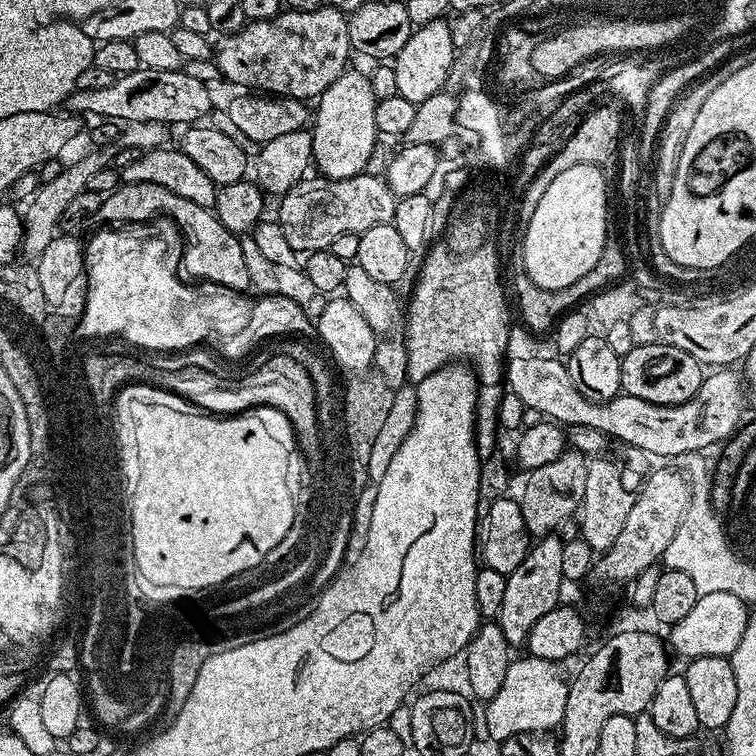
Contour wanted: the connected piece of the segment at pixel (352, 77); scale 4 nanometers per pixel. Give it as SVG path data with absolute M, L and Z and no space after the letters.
M346 70L318 98L316 121L310 124L312 133L312 164L321 177L345 180L361 175L367 159L378 145L378 133L374 126L376 95L372 81L360 72Z

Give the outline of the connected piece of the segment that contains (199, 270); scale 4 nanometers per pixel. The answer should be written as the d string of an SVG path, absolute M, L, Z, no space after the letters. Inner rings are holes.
M154 182L121 183L120 187L104 196L98 214L94 214L92 224L96 226L133 226L157 218L167 218L176 223L183 237L183 271L188 271L196 280L214 284L227 290L244 290L249 287L250 277L246 258L242 254L240 236L226 230L211 208L203 208L190 198L166 190L166 186Z

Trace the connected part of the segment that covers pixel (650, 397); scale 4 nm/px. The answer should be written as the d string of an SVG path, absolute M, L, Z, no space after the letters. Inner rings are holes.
M637 343L621 359L621 389L629 396L655 404L681 404L693 399L704 384L705 365L700 364L690 354L686 354L686 350L678 350L678 346L651 343Z

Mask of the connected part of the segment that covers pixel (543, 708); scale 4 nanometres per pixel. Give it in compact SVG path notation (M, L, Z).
M529 654L523 657L511 661L500 690L485 705L488 738L496 744L518 733L543 733L557 729L564 721L567 679L564 680L555 663Z

